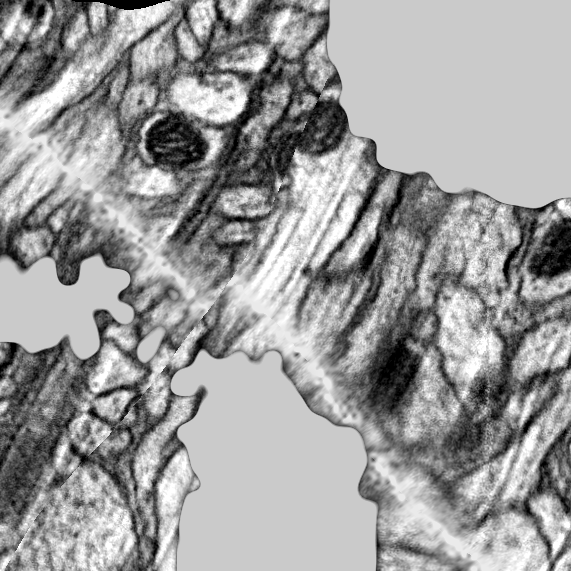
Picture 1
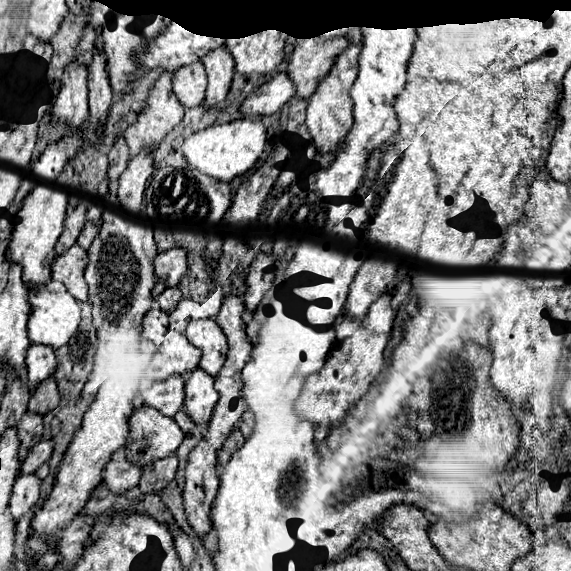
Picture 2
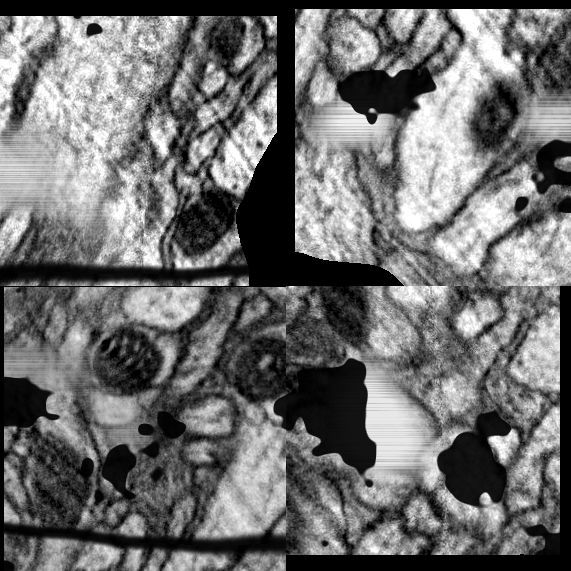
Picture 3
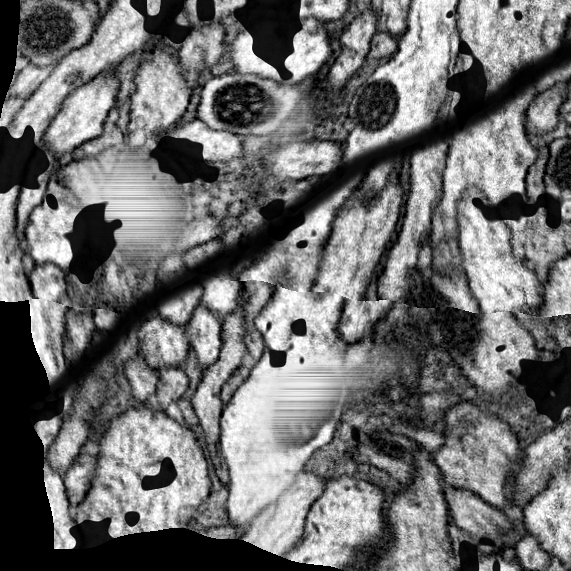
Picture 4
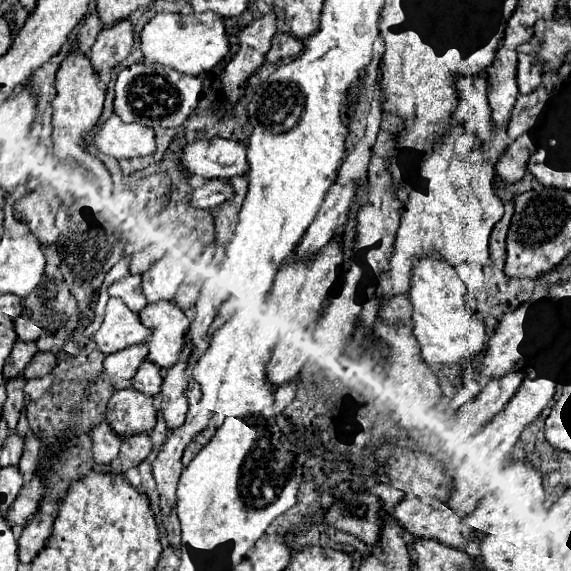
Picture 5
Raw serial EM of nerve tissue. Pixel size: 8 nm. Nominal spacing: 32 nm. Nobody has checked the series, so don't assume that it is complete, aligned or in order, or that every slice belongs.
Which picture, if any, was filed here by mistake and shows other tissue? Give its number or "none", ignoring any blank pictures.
none

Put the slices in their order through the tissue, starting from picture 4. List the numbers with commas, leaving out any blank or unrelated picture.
4, 5, 1, 3, 2

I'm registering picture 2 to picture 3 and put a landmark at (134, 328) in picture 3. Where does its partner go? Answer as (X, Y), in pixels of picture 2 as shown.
(189, 171)

